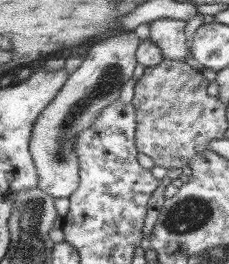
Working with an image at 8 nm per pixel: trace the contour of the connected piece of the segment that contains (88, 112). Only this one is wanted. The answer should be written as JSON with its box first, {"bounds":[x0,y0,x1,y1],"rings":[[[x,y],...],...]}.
{"bounds":[30,30,143,198],"rings":[[[134,30],[112,36],[108,41],[90,47],[87,56],[73,71],[58,95],[38,116],[31,137],[30,149],[41,177],[39,188],[55,198],[69,198],[82,186],[80,154],[77,141],[80,133],[90,129],[100,114],[120,99],[122,87],[132,79],[138,65],[138,46],[143,42]]]}

